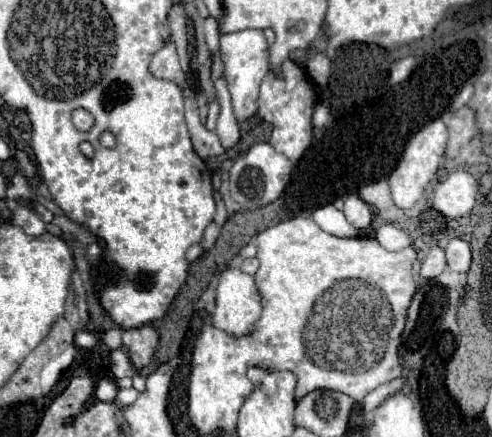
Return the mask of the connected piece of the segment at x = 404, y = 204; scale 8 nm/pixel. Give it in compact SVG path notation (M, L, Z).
M434 120L432 124L424 126L422 130L418 130L406 144L402 160L398 164L398 168L390 174L390 192L392 192L392 200L398 208L406 210L412 208L424 194L428 182L436 176L438 164L444 156L444 148L446 148L446 140L448 140L448 130L444 126L442 120Z

